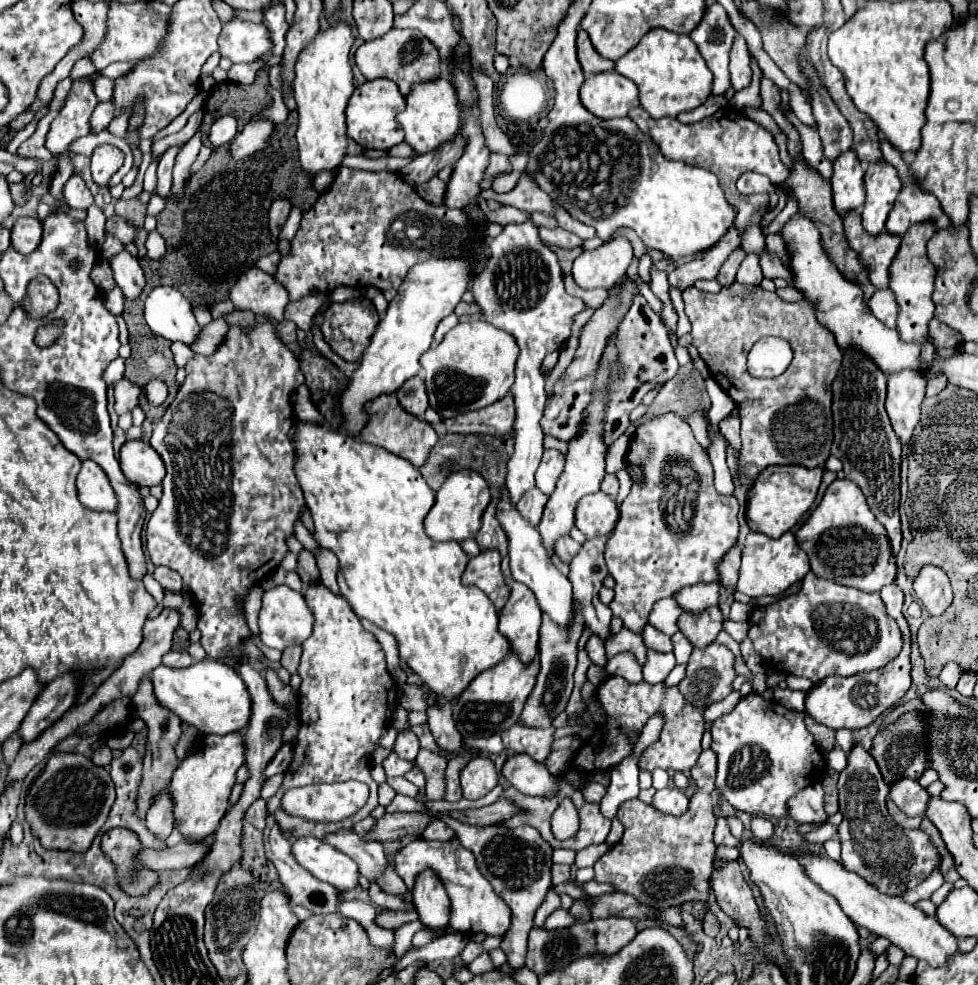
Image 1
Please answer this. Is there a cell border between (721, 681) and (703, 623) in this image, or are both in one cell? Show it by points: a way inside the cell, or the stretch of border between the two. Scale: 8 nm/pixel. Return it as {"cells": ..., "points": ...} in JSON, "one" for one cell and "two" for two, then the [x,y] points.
{"cells":"two","points":[[694,648],[707,647],[707,645],[710,645],[711,643],[713,643],[713,641],[716,641]]}

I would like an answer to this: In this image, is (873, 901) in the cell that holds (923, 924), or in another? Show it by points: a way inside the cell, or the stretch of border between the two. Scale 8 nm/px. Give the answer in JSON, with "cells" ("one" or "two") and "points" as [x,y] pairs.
{"cells":"one","points":[[907,925]]}

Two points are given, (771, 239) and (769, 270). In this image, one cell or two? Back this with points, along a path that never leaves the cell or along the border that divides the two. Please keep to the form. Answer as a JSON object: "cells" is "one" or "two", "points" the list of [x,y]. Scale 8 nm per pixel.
{"cells":"two","points":[[766,248],[775,251],[775,253],[777,253],[777,255],[781,257],[781,261],[783,261],[783,264],[786,267],[789,267]]}

